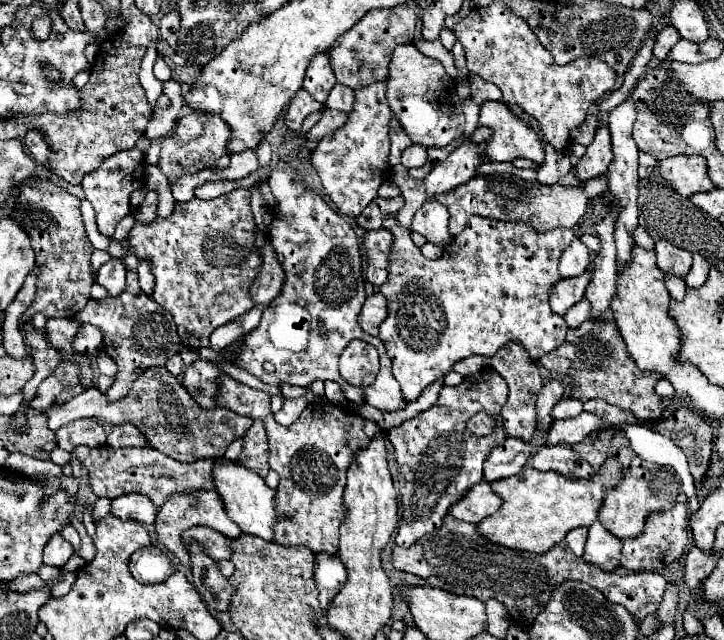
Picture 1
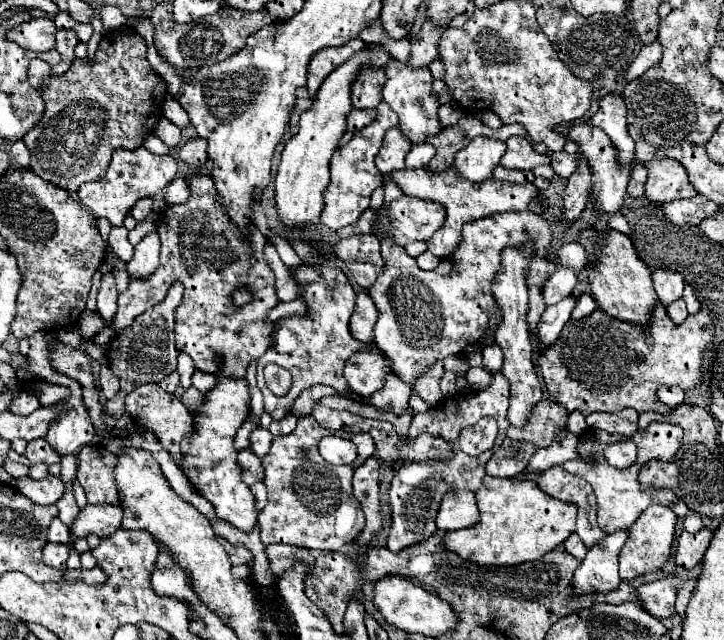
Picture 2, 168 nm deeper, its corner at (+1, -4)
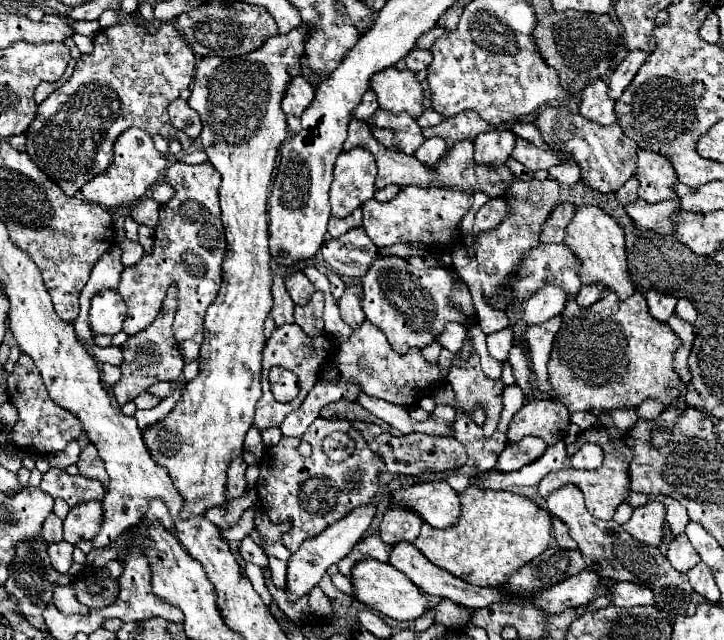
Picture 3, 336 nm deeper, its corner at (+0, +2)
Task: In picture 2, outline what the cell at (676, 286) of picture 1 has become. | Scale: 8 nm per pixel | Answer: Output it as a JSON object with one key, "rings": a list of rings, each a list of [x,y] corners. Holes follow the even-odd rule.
{"rings":[[[678,298],[678,300],[674,300],[674,302],[668,306],[668,314],[670,314],[670,318],[672,318],[676,324],[684,322],[684,320],[686,320],[686,316],[688,316],[686,304],[684,304],[680,298]]]}

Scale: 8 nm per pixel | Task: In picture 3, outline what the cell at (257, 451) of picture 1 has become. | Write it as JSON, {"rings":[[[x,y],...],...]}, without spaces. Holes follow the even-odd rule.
{"rings":[[[235,458],[229,468],[227,468],[227,500],[239,498],[243,496],[247,482],[245,482],[245,460],[243,458]]]}

